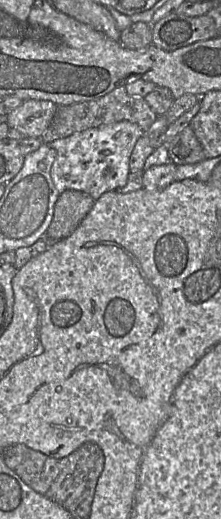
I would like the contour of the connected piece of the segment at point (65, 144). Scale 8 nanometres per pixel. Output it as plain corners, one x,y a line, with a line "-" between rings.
120,121
98,128
76,132
66,138
48,143
56,151
51,178
59,193
78,190
89,194
95,201
102,194
123,188
130,173
130,157
144,130
129,121

